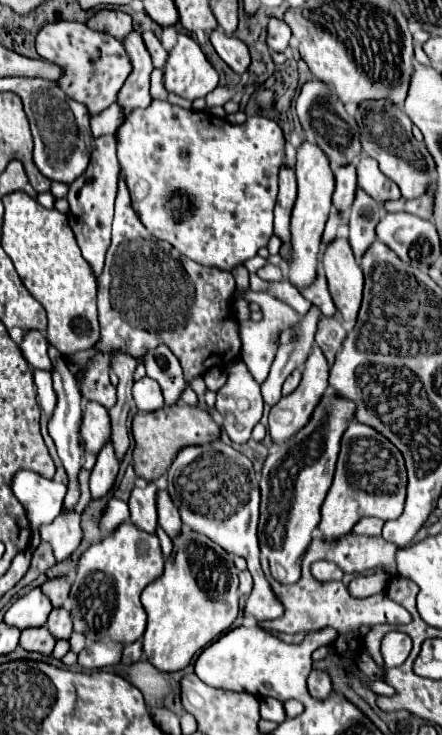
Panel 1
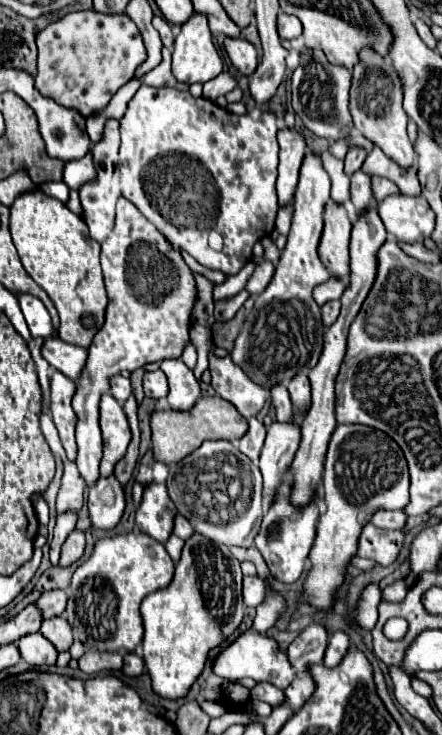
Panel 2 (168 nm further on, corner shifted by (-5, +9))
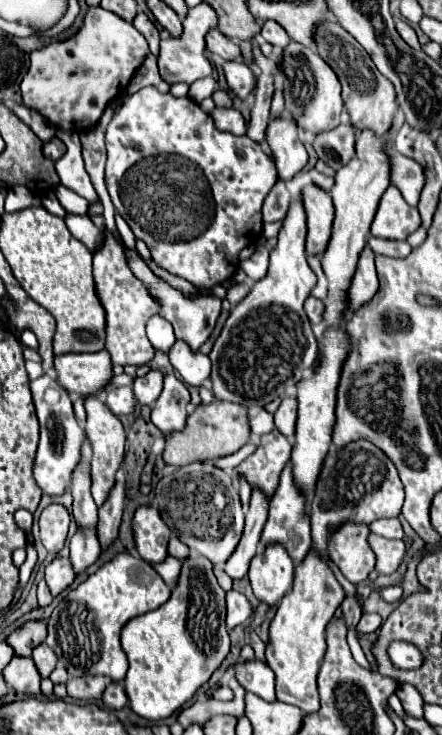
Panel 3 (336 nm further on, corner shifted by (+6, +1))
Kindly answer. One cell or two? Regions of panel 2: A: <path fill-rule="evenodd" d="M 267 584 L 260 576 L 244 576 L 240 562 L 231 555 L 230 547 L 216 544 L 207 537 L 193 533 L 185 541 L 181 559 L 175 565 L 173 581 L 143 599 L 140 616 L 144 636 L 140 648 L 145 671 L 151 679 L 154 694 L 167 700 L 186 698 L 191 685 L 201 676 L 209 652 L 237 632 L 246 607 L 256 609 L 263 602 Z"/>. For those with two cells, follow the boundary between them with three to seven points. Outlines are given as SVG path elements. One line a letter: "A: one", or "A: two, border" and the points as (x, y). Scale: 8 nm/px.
A: two, border (244, 576), (241, 579), (241, 597), (245, 607)

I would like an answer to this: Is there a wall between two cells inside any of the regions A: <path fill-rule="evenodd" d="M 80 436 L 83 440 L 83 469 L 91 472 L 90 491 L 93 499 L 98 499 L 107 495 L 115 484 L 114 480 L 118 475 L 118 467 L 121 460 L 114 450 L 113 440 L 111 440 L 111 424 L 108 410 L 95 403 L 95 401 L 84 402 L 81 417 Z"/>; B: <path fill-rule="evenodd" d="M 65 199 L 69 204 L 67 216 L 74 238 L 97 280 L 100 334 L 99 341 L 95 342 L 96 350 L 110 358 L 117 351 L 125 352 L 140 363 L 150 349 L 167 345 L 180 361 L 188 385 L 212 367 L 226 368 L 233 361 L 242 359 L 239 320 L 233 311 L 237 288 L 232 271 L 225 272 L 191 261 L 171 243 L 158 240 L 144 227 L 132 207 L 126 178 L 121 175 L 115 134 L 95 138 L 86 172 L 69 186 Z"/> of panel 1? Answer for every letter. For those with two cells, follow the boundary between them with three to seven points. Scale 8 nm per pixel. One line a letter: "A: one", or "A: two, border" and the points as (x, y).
A: two, border (110, 440), (97, 452), (91, 471)
B: two, border (120, 173), (110, 227), (110, 244), (106, 249), (102, 271), (97, 280)

